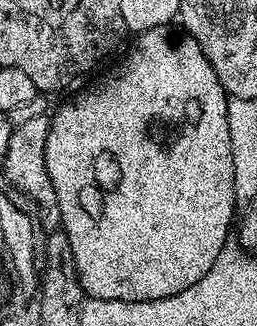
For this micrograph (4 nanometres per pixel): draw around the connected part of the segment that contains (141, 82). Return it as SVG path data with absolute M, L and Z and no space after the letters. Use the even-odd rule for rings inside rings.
M160 27L140 33L130 43L125 70L121 70L121 74L117 74L117 78L109 82L109 86L88 83L54 109L59 114L69 114L75 102L93 102L93 134L97 134L97 154L93 154L93 158L97 158L97 170L105 166L105 170L109 170L105 178L113 178L113 182L117 182L117 186L105 186L105 190L113 190L113 194L121 190L117 198L109 198L109 206L113 206L113 210L109 210L109 222L97 222L97 299L137 302L165 299L179 294L207 274L230 237L237 181L234 178L231 138L227 124L228 94L220 84L214 66L207 60L200 41L187 32L177 34L169 31L171 30L168 27Z

